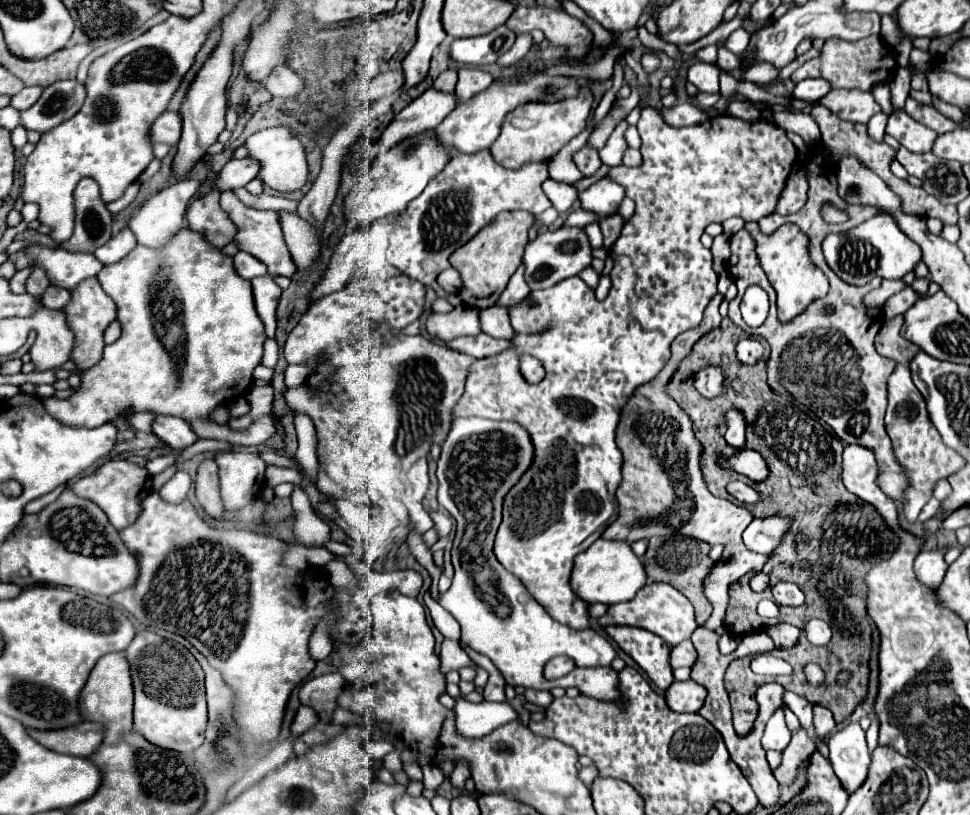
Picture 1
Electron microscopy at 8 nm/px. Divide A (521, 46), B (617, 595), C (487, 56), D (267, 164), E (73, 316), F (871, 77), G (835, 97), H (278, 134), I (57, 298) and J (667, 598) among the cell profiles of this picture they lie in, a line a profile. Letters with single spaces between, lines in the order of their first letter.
A
B
C
D H
E
F
G
I
J

